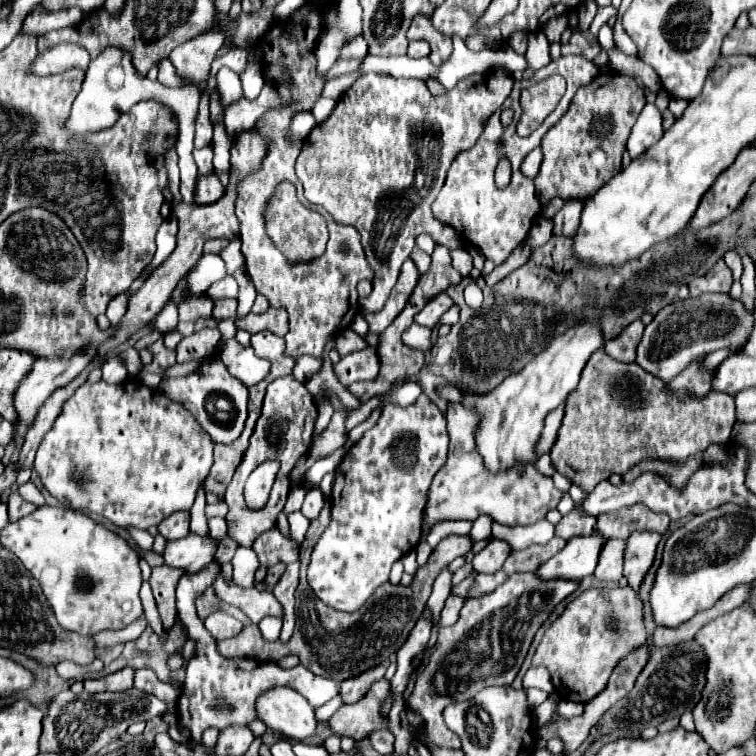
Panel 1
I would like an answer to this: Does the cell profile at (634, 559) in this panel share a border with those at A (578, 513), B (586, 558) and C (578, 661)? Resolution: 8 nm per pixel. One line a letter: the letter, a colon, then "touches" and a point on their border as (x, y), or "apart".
A: apart
B: apart
C: touches (632, 588)

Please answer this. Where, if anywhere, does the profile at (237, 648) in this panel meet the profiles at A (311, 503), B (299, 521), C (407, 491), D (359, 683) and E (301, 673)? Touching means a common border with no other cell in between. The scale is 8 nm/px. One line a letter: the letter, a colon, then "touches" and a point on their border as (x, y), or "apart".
A: touches (320, 511)
B: touches (306, 532)
C: touches (308, 564)
D: touches (363, 671)
E: touches (242, 657)

